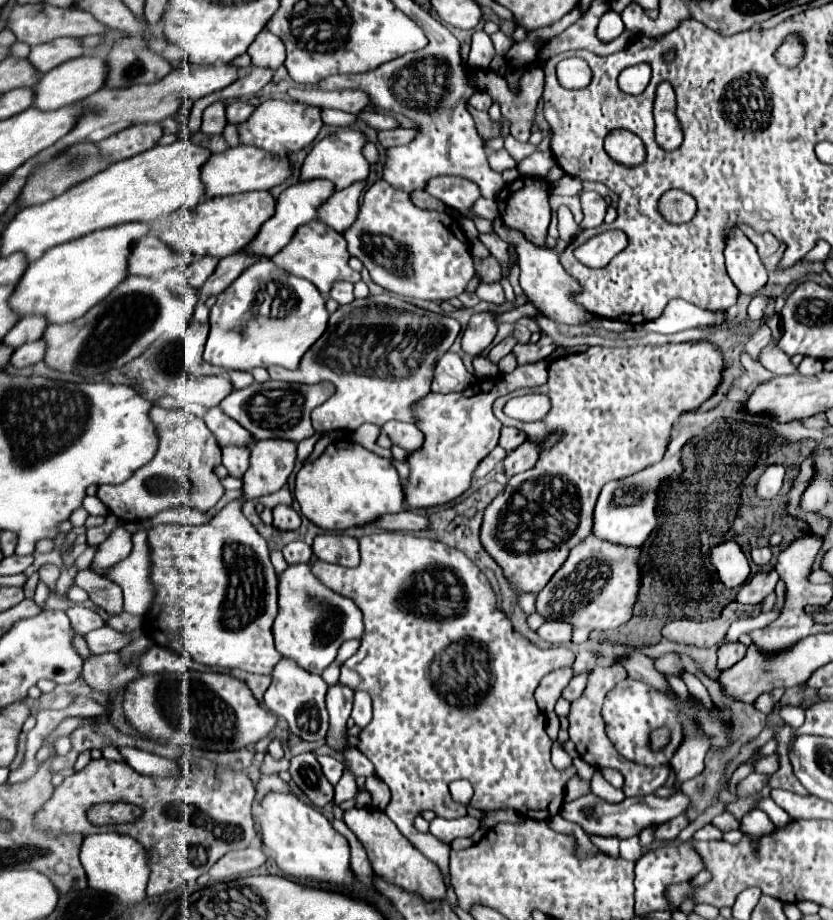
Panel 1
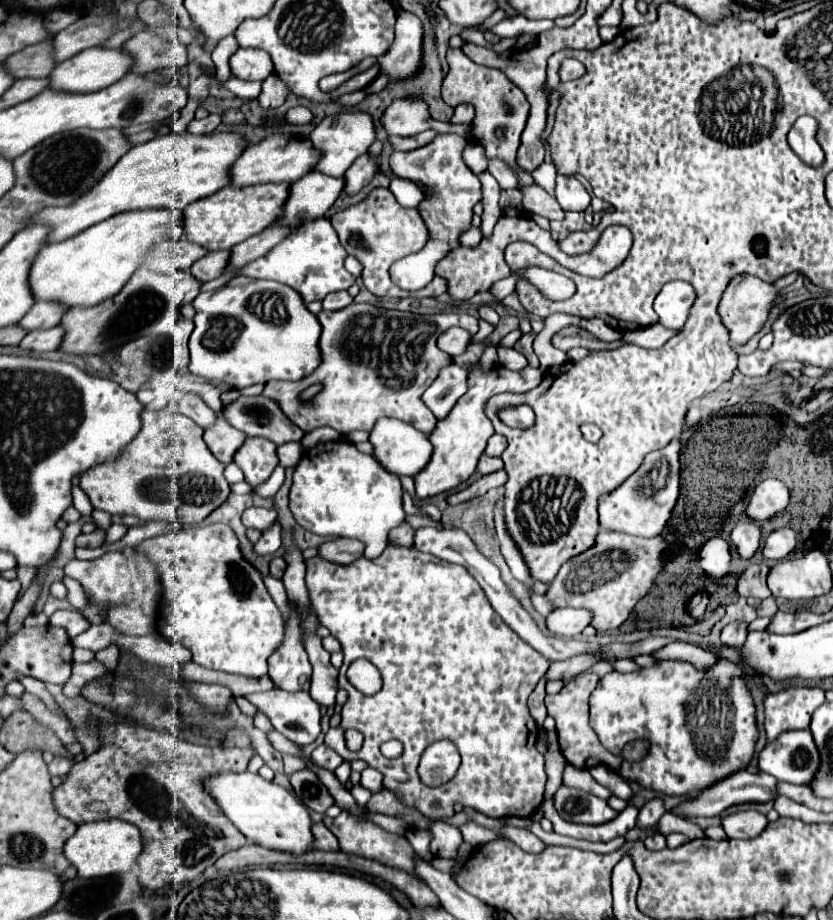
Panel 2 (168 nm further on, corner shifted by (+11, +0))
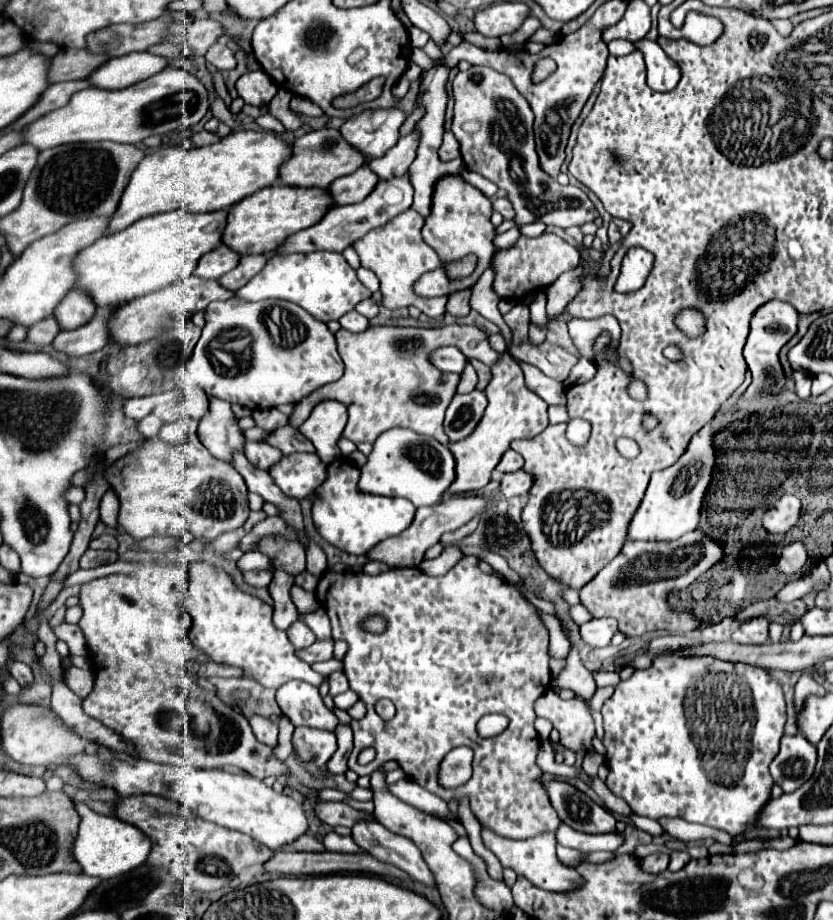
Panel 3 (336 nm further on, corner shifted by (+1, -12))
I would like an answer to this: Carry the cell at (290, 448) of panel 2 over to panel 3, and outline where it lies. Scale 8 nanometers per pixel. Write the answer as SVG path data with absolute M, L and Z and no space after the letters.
M296 452L282 456L282 460L270 468L270 476L284 494L300 500L314 494L314 490L324 482L326 464L316 454Z

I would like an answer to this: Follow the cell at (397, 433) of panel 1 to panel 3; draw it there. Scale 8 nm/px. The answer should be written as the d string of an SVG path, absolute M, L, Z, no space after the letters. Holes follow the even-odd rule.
M386 430L386 434L380 434L374 442L374 450L368 456L368 462L362 466L362 476L358 482L358 488L362 492L370 494L382 494L382 496L400 496L410 500L414 506L432 506L442 500L442 494L448 490L448 486L454 480L454 456L448 450L448 446L442 446L440 442L434 442L434 438L426 438L420 434L414 434L412 430ZM402 446L420 446L422 460L402 460ZM428 452L438 456L438 464L426 464Z

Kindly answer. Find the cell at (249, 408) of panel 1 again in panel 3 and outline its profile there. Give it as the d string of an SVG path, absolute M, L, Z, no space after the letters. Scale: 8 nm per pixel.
M280 426L278 430L272 430L266 438L266 444L282 450L282 454L292 454L292 452L314 452L314 444L302 436L298 436L296 430L290 430L290 426Z

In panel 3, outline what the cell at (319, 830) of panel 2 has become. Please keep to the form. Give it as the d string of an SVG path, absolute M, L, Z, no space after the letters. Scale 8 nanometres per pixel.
M304 834L300 840L294 842L294 846L288 846L288 848L292 848L292 850L308 850L308 852L322 852L322 850L326 850L324 844L320 840L316 840L316 838L312 838L310 834Z

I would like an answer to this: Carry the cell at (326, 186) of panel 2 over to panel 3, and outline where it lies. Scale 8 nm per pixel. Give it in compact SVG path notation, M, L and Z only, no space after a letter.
M364 166L364 168L358 168L356 172L352 172L348 176L342 176L338 180L334 180L328 186L328 194L332 196L332 200L334 200L336 206L356 204L362 198L366 198L374 190L376 184L378 184L376 174L372 174Z

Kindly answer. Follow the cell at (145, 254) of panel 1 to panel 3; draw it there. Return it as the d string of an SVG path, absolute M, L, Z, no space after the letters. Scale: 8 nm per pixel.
M220 244L218 248L210 250L208 254L204 254L198 260L198 266L194 270L194 276L218 280L222 274L230 272L238 264L238 260L240 260L240 256L236 252L232 252L230 248L226 248L224 244Z

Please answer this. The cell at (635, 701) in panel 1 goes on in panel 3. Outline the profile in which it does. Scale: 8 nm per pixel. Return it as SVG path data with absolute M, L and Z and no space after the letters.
M656 658L648 670L636 670L632 678L620 682L616 686L616 692L604 702L602 706L604 716L604 746L608 752L608 768L610 774L606 778L606 786L620 798L628 802L634 814L648 816L648 818L682 818L686 822L706 824L712 828L720 828L728 832L730 836L742 834L744 830L752 828L756 822L758 812L770 798L770 788L774 784L768 766L778 754L778 744L782 738L782 728L786 722L786 704L782 688L772 680L772 676L756 666L750 664L730 664L714 658Z

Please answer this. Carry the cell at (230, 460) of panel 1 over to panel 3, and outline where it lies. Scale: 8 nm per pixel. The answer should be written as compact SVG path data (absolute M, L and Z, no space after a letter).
M210 398L208 414L198 426L198 438L208 448L208 452L224 462L230 462L238 450L244 452L244 436L238 426L230 402L220 398Z

